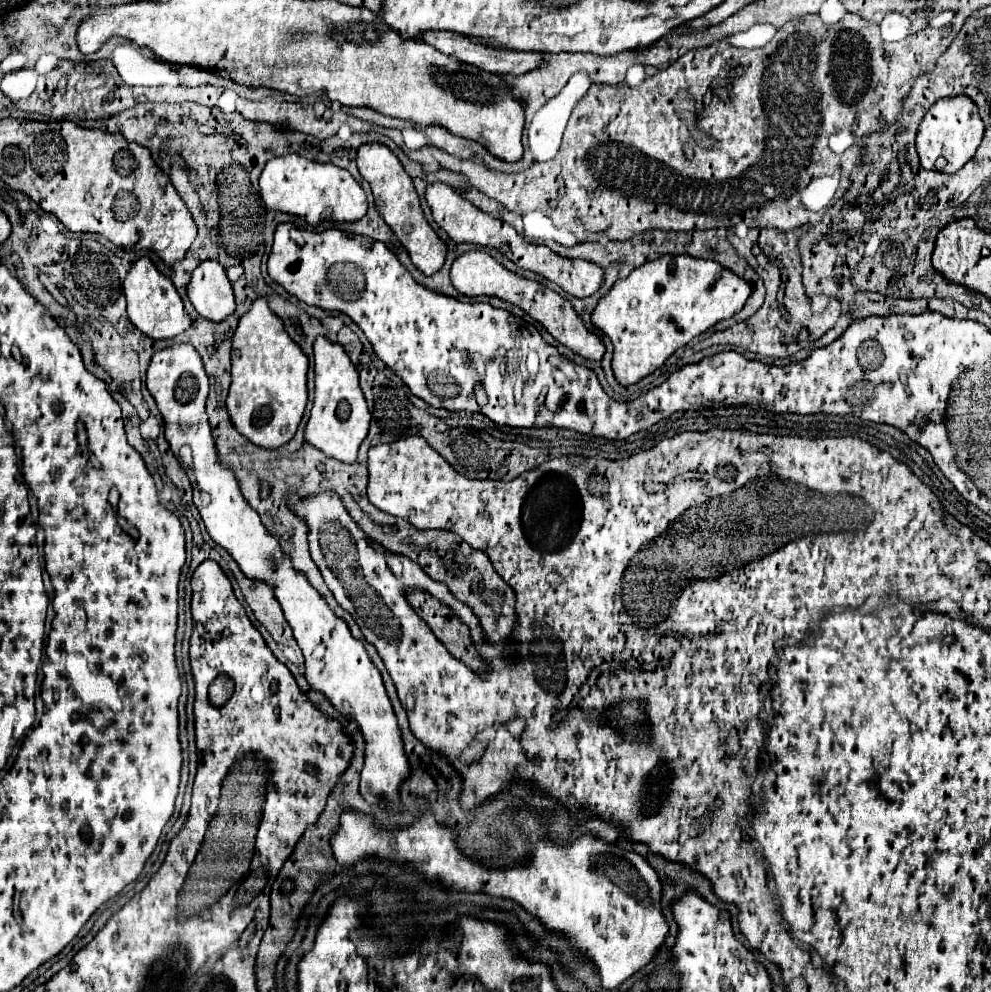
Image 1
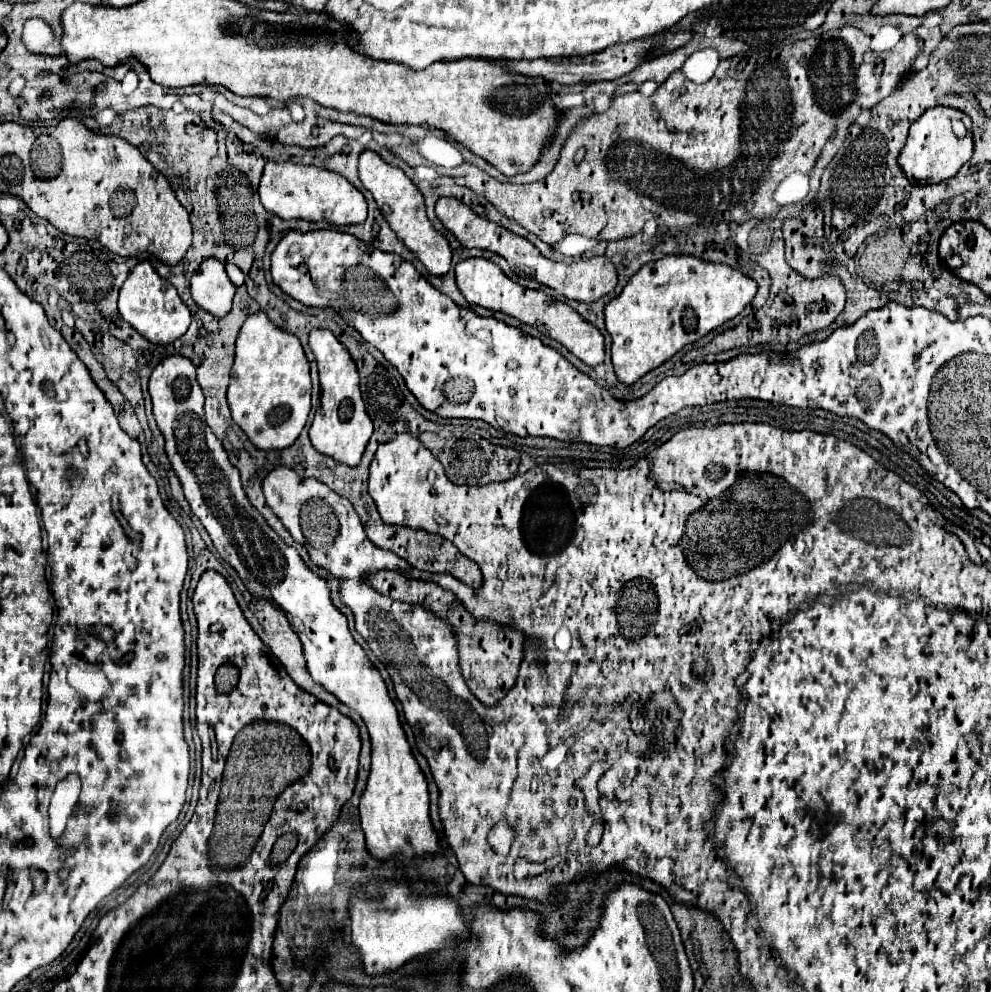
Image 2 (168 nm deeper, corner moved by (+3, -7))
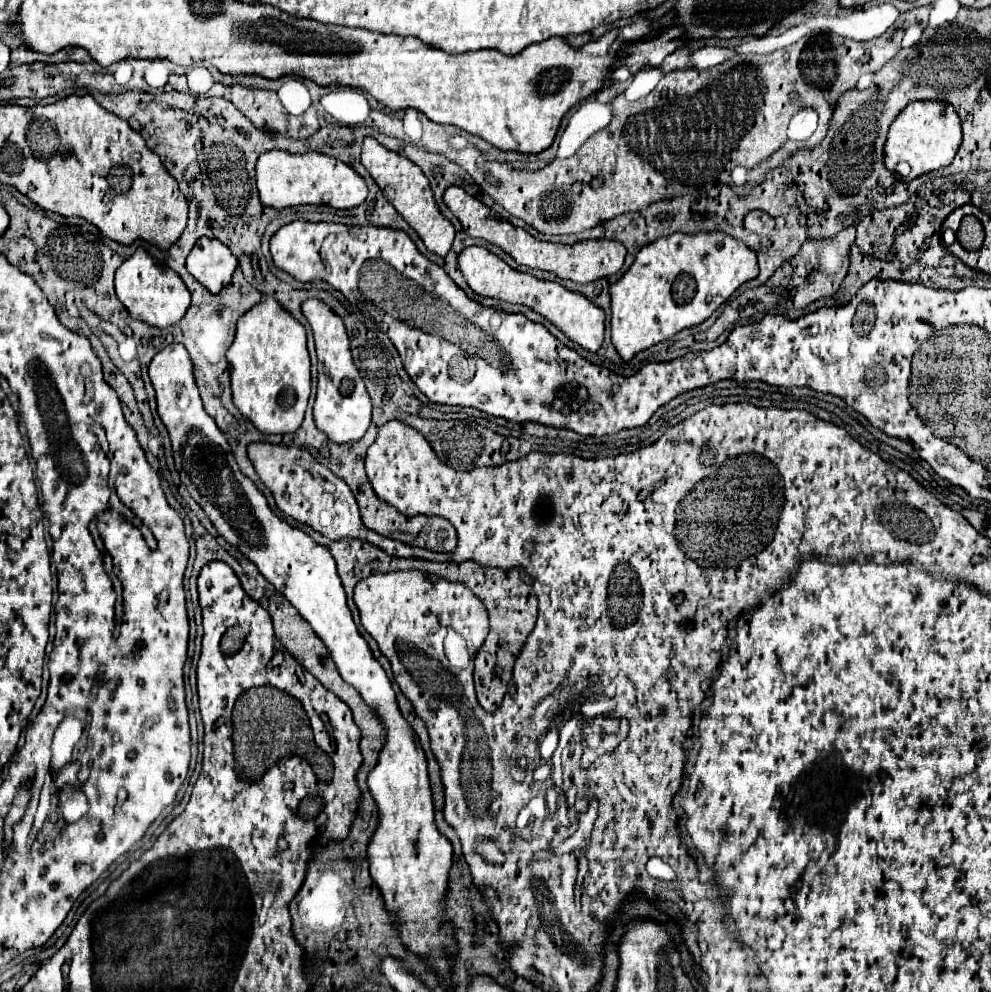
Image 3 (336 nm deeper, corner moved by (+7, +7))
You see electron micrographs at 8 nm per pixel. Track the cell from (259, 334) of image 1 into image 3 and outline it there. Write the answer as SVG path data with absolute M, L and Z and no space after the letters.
M263 298L239 318L227 360L231 366L233 404L259 432L289 434L301 426L311 388L305 328L279 302Z

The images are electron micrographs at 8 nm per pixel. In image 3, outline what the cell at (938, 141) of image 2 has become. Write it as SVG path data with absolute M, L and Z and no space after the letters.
M939 100L911 102L889 128L885 142L885 166L895 172L899 162L909 162L911 174L905 180L913 180L921 174L949 166L961 146L961 138L961 118L951 104Z

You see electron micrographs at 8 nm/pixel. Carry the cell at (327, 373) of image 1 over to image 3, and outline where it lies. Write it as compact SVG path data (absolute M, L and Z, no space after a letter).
M309 298L303 302L303 316L311 324L315 346L317 346L317 360L319 360L319 384L317 384L317 398L313 406L315 426L337 444L349 444L363 438L369 422L371 422L371 400L365 390L365 384L353 364L349 338L343 326L343 320L323 302Z

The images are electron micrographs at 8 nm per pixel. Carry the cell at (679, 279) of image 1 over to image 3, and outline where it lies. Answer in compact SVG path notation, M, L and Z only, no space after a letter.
M671 234L643 246L631 268L609 286L611 340L627 362L641 350L707 320L741 284L757 276L757 254L727 234Z

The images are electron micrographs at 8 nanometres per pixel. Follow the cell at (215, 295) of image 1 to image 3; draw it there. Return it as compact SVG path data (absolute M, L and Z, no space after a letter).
M199 238L187 258L189 274L211 294L219 294L231 282L235 268L237 258L215 238Z

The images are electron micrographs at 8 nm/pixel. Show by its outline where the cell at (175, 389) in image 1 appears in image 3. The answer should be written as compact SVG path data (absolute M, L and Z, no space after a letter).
M169 344L159 350L149 364L149 378L155 388L159 418L171 438L175 468L191 498L209 516L217 534L255 564L263 578L273 584L275 590L283 594L309 622L329 650L329 658L335 662L341 678L361 694L387 732L379 760L367 778L367 786L379 814L377 828L367 844L367 862L371 876L385 898L387 910L393 912L395 922L399 924L401 940L407 950L433 960L433 966L447 976L447 954L455 952L455 944L451 938L451 926L443 926L445 916L441 900L447 890L453 848L451 842L439 834L433 822L425 752L419 738L401 716L383 666L373 658L371 648L351 618L345 602L345 590L335 572L335 560L325 546L315 544L305 532L291 528L285 520L275 516L257 486L241 474L233 454L229 454L231 448L225 434L203 408L193 380L193 364L183 344Z

